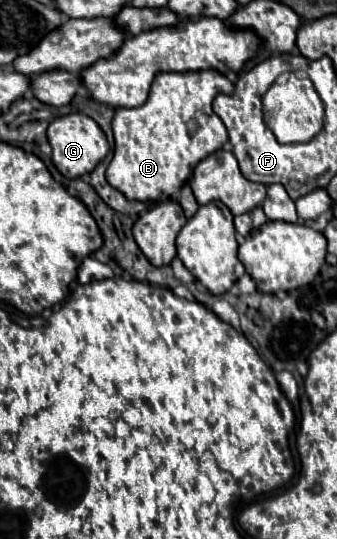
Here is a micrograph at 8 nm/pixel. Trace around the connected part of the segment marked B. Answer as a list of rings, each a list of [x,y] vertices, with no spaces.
[[[187,71],[187,73],[159,73],[151,85],[149,99],[141,107],[117,109],[113,117],[115,151],[107,167],[107,181],[121,191],[129,201],[157,201],[171,197],[187,183],[193,169],[207,155],[219,151],[227,143],[223,121],[213,113],[211,103],[219,93],[231,93],[233,83],[217,71]]]

